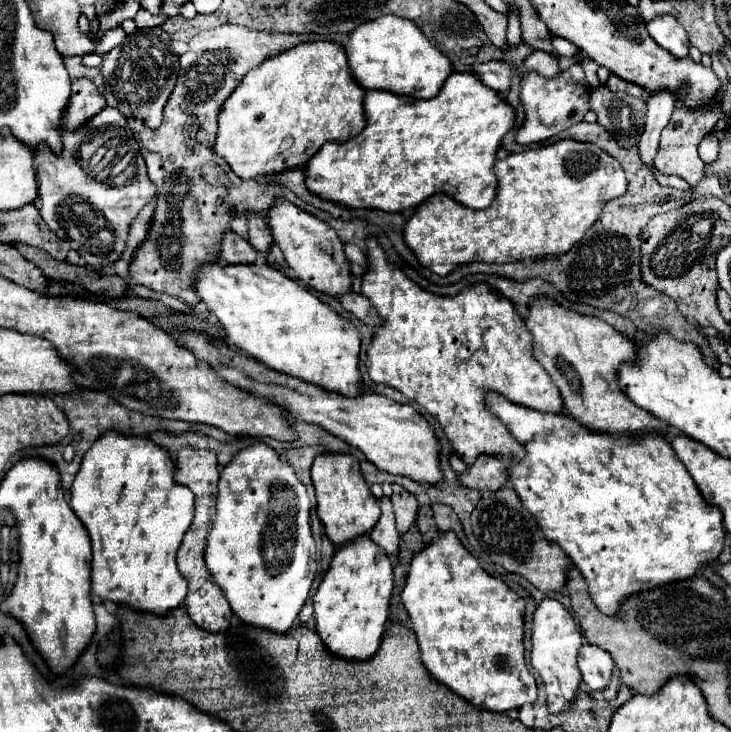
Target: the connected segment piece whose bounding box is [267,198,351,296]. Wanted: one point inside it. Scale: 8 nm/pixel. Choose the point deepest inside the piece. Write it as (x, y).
(311, 247)

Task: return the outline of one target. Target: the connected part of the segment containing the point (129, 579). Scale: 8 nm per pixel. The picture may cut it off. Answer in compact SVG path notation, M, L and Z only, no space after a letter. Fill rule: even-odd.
M111 430L99 436L99 440L95 440L85 452L81 468L69 490L69 506L91 536L91 590L101 600L127 604L133 610L153 614L165 614L183 602L187 594L187 580L177 568L177 548L183 540L183 534L191 526L195 496L187 486L177 484L175 474L177 464L167 448L157 446L145 436L125 436Z

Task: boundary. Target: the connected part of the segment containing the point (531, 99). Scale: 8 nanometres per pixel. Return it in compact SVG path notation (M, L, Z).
M575 64L563 72L563 76L557 76L557 80L547 80L539 74L527 74L521 80L521 104L525 108L525 122L519 128L515 140L519 144L531 144L531 142L541 142L547 140L561 130L577 124L583 120L585 112L589 110L587 106L587 94L589 94L589 84L585 80L581 64Z

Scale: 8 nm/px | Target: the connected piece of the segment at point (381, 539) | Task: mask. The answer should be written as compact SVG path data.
M383 496L379 500L379 508L381 508L381 518L373 526L369 536L391 556L397 552L397 546L399 546L399 532L395 528L395 516L393 516L393 508L391 508L391 500L387 496Z

